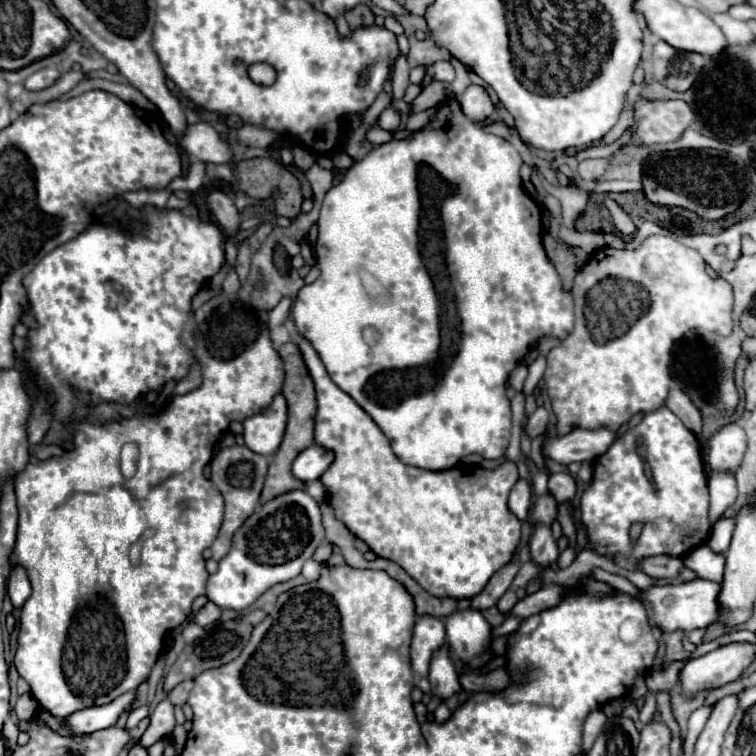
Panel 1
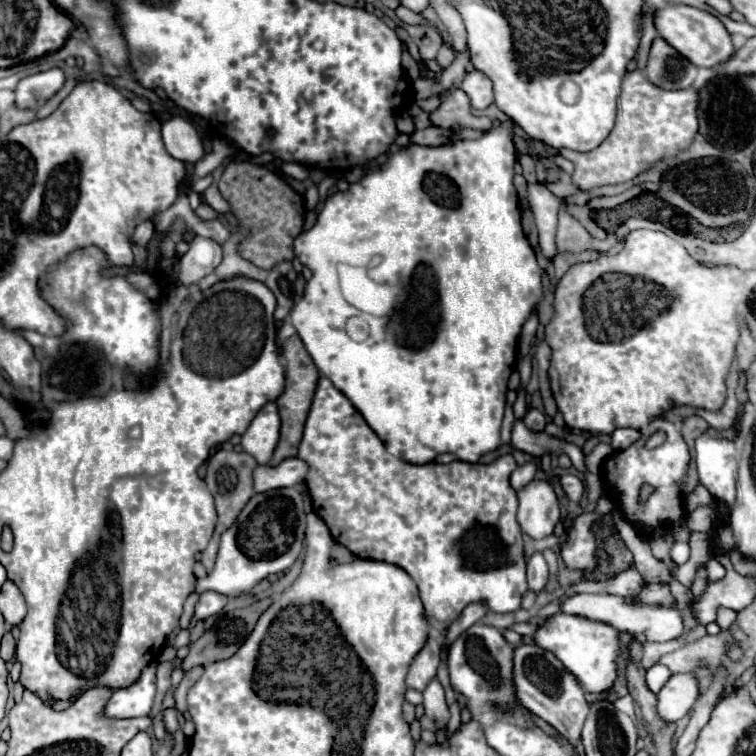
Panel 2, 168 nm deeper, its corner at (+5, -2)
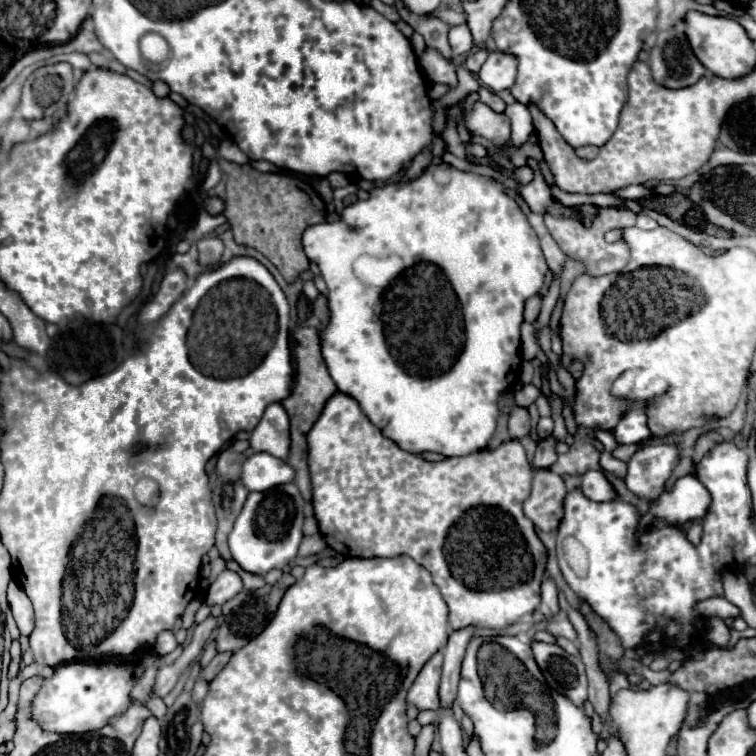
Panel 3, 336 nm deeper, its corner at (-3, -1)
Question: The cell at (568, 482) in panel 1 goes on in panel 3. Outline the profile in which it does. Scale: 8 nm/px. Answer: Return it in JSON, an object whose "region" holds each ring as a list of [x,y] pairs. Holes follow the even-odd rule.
{"region":[[[592,470],[592,472],[582,474],[580,488],[594,502],[610,502],[610,500],[618,498],[614,486],[606,480],[604,472],[600,472],[600,470]]]}

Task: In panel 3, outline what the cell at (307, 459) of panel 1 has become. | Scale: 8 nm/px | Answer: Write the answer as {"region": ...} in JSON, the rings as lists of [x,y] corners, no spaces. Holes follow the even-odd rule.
{"region":[[[256,452],[244,458],[240,482],[252,492],[270,490],[274,486],[280,486],[282,482],[292,480],[294,480],[294,468],[268,452]]]}

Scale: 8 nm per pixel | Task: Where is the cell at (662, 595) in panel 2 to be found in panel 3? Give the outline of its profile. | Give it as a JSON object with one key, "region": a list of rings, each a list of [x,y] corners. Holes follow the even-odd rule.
{"region":[[[708,598],[704,602],[698,602],[696,606],[698,614],[706,616],[706,618],[722,618],[722,620],[728,620],[728,618],[738,618],[740,616],[740,610],[738,606],[730,604],[726,598]]]}

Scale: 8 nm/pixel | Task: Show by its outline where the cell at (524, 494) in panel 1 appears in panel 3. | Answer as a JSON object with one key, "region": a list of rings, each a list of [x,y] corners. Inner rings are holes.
{"region":[[[548,436],[544,440],[538,442],[538,448],[536,448],[536,456],[534,456],[534,466],[536,468],[550,468],[550,464],[556,462],[558,454],[556,454],[556,438],[554,436]]]}

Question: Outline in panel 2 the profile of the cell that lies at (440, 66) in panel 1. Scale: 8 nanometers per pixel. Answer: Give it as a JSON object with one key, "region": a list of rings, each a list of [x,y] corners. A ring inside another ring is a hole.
{"region":[[[442,45],[442,49],[438,51],[436,61],[438,61],[438,65],[440,65],[442,69],[446,69],[446,67],[454,61],[454,57],[456,57],[456,51],[454,51],[454,49],[450,49],[450,47],[446,47],[446,45]]]}

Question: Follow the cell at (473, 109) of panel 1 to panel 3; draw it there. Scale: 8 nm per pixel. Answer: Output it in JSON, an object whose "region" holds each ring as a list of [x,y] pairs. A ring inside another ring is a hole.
{"region":[[[490,52],[488,60],[480,68],[480,82],[488,86],[492,92],[500,92],[504,88],[512,88],[516,80],[516,66],[518,58],[514,54],[504,54],[504,52]]]}

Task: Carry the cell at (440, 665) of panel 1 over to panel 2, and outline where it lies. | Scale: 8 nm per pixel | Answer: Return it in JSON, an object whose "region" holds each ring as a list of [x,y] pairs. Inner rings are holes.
{"region":[[[432,679],[428,687],[424,689],[424,709],[426,709],[426,715],[436,723],[436,727],[446,725],[450,719],[446,697],[444,697],[444,687],[440,685],[438,679]]]}

